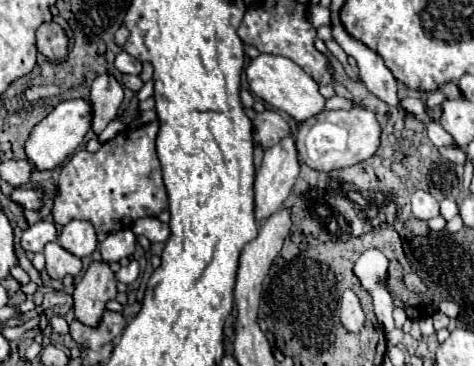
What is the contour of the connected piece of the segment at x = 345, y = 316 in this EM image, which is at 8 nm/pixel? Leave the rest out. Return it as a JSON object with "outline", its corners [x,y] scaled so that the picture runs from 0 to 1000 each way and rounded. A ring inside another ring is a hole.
{"outline":[[[738,790],[726,795],[717,833],[715,866],[732,904],[762,904],[770,883],[770,858],[762,839],[757,811]]]}

